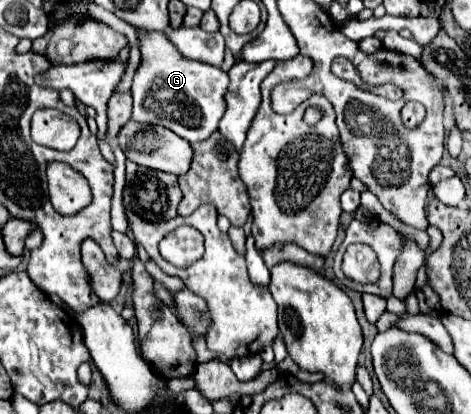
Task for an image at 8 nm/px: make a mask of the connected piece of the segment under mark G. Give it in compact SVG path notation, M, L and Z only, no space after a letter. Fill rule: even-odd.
M135 28L137 44L141 52L141 64L135 72L131 96L133 96L133 120L145 124L159 124L171 128L185 140L207 140L225 114L225 92L229 76L217 66L183 56L165 32L149 32Z

